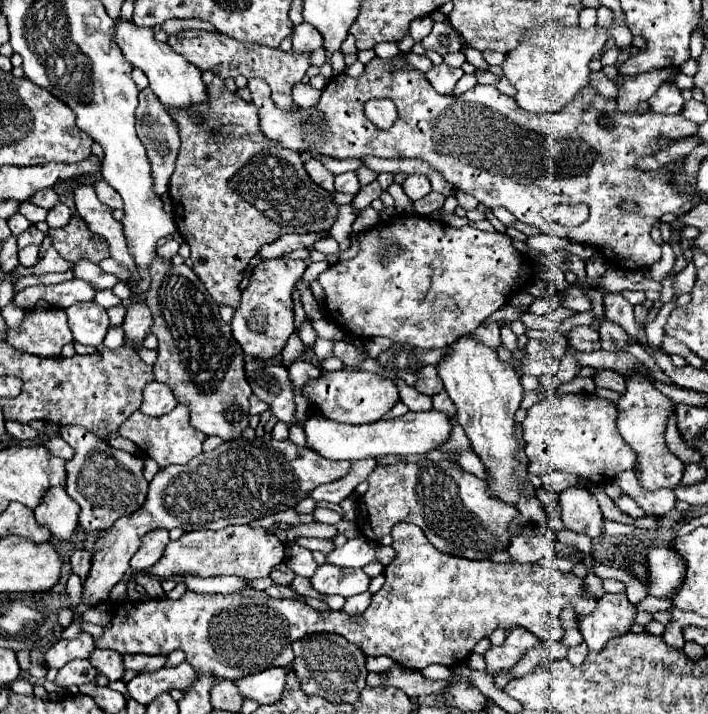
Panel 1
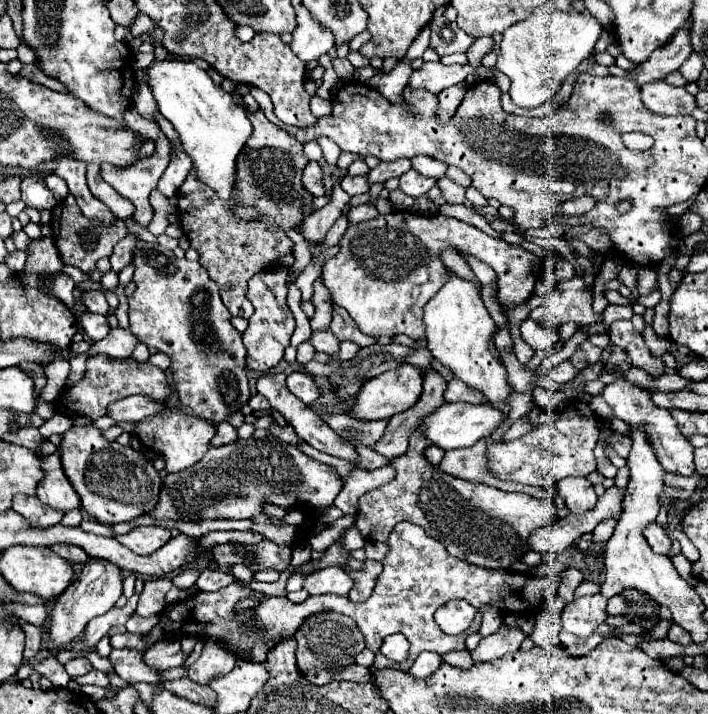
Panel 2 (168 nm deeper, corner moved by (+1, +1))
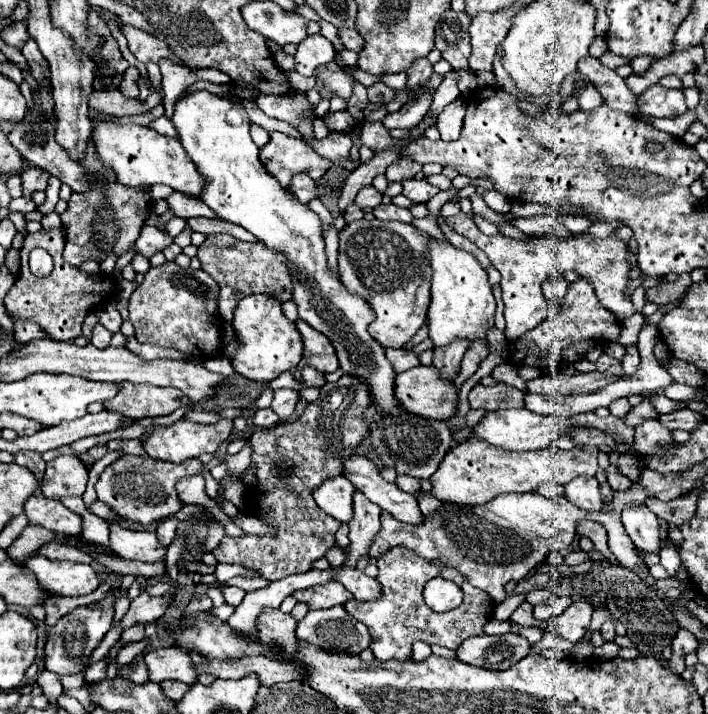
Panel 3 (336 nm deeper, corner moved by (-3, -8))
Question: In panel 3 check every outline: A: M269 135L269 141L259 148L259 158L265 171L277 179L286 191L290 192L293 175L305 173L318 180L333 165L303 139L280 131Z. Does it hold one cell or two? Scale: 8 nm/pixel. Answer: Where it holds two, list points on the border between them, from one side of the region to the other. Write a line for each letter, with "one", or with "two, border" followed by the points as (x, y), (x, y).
A: one

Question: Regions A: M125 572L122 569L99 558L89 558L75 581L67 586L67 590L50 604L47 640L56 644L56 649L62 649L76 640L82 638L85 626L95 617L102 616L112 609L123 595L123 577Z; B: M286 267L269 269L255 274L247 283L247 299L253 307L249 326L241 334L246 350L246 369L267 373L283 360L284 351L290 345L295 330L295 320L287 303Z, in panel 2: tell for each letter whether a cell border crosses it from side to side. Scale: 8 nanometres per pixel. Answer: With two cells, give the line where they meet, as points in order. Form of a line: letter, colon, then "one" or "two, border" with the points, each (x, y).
A: one
B: one

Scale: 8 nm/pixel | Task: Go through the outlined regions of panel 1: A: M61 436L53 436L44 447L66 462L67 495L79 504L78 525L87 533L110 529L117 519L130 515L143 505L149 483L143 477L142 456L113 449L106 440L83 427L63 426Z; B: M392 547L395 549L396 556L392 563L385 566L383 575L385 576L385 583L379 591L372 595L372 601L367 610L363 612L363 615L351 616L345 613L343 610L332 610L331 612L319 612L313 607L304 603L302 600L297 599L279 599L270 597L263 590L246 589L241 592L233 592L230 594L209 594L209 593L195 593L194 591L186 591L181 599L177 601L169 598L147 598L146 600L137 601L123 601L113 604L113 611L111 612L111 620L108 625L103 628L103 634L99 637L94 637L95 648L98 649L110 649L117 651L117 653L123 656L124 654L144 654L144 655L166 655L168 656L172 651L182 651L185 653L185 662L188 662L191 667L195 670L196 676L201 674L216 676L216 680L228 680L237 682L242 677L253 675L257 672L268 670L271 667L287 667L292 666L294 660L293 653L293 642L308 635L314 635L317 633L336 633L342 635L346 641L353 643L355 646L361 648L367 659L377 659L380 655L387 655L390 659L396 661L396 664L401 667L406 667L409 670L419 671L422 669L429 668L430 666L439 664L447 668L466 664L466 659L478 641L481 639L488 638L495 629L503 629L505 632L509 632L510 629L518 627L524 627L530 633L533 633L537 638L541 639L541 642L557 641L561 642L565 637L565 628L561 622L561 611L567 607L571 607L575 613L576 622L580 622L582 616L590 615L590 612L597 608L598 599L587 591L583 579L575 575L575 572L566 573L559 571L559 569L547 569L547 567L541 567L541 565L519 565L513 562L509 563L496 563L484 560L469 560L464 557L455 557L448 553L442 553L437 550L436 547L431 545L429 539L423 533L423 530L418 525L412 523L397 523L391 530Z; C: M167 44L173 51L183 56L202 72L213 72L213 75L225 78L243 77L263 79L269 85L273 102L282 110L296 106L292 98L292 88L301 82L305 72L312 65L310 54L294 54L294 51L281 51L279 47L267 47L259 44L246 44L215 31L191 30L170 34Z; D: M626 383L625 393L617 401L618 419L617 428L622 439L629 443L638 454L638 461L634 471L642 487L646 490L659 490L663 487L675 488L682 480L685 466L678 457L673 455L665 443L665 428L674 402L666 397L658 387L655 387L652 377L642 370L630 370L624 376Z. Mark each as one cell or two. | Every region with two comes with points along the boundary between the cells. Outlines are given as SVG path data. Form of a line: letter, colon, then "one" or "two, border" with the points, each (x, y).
A: two, border (60, 437), (73, 449), (72, 457), (65, 461)
B: one
C: one
D: one

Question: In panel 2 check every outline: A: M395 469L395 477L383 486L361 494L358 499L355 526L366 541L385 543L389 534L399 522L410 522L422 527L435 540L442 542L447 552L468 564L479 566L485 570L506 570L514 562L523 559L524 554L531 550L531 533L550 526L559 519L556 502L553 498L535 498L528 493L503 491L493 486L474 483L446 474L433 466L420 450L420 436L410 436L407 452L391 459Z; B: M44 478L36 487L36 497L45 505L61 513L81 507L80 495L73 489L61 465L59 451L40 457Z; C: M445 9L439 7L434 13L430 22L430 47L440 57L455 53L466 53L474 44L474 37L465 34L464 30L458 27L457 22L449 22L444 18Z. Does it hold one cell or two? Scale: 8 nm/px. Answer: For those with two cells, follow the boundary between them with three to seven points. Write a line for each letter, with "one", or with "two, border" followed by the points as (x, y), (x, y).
A: one
B: one
C: one

